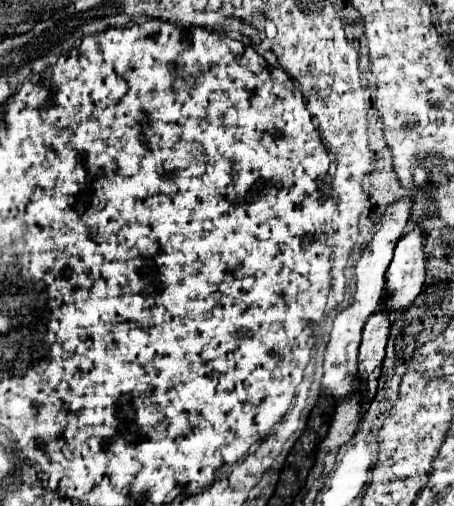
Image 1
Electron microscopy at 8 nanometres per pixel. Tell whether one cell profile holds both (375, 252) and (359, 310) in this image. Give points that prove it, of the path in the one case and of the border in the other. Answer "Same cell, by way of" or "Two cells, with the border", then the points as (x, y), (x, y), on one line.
Same cell, by way of (371, 282)

